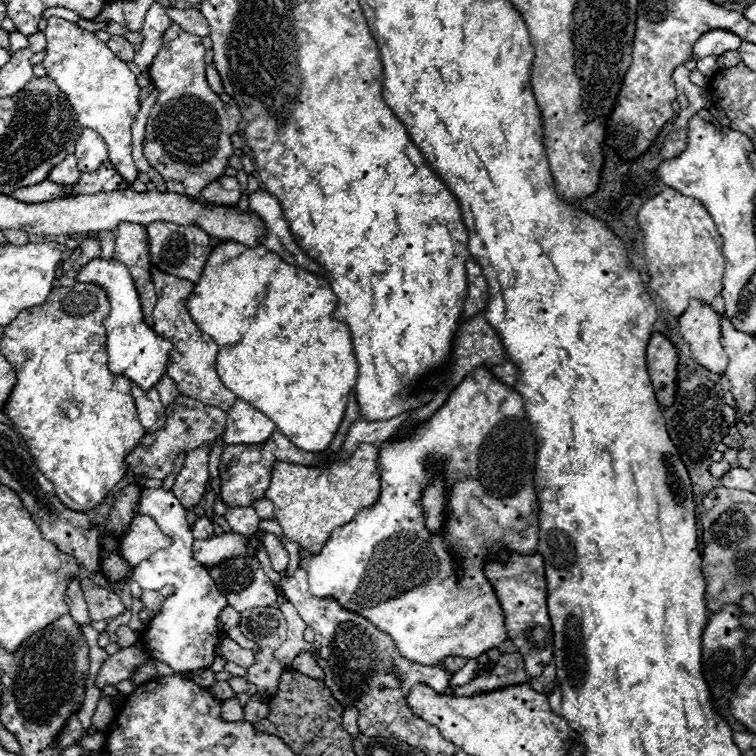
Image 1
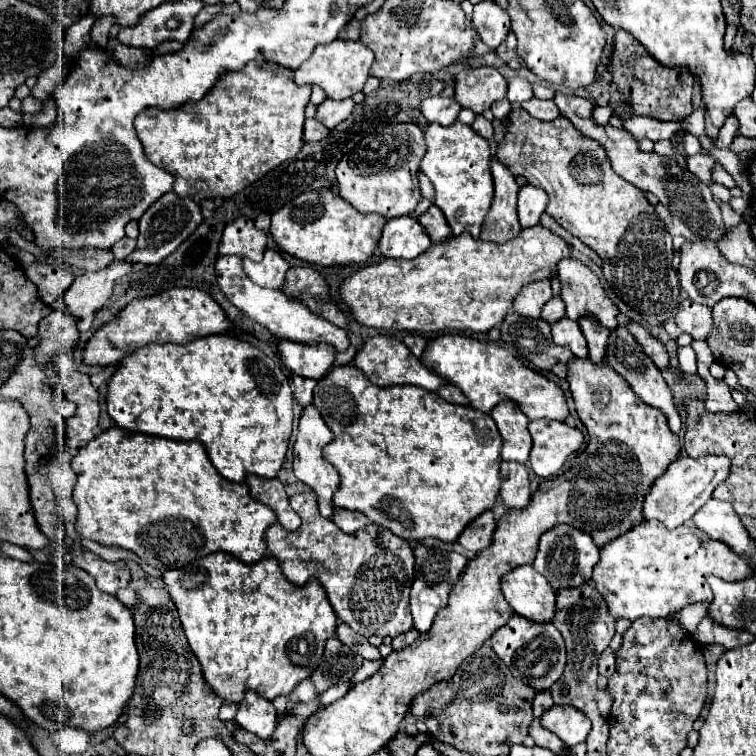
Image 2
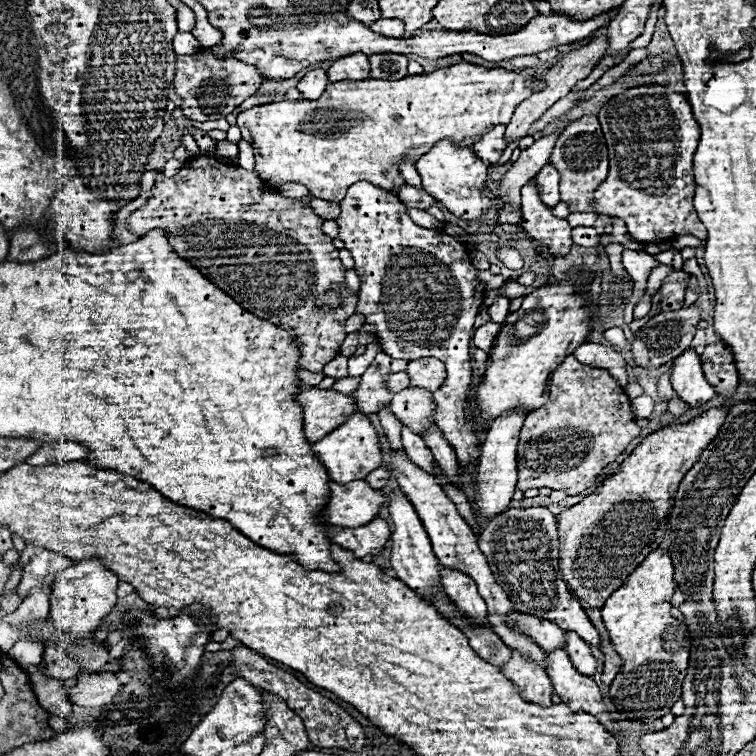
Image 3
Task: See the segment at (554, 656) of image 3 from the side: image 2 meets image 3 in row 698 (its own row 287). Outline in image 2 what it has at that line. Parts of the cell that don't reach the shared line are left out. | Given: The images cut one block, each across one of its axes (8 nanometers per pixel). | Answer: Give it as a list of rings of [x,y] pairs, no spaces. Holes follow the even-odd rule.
[[[566,258],[566,260],[560,260],[558,274],[560,274],[560,282],[562,282],[562,300],[566,304],[566,316],[570,320],[582,320],[586,316],[592,316],[594,320],[598,320],[610,332],[614,332],[618,328],[616,318],[618,318],[620,310],[608,298],[608,294],[604,292],[604,288],[598,282],[598,276],[588,266],[584,266],[578,258]]]

